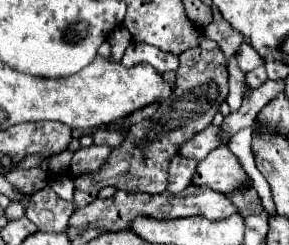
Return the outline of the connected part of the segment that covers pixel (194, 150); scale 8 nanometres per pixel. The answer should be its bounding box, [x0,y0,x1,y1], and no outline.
[179,125,229,159]

